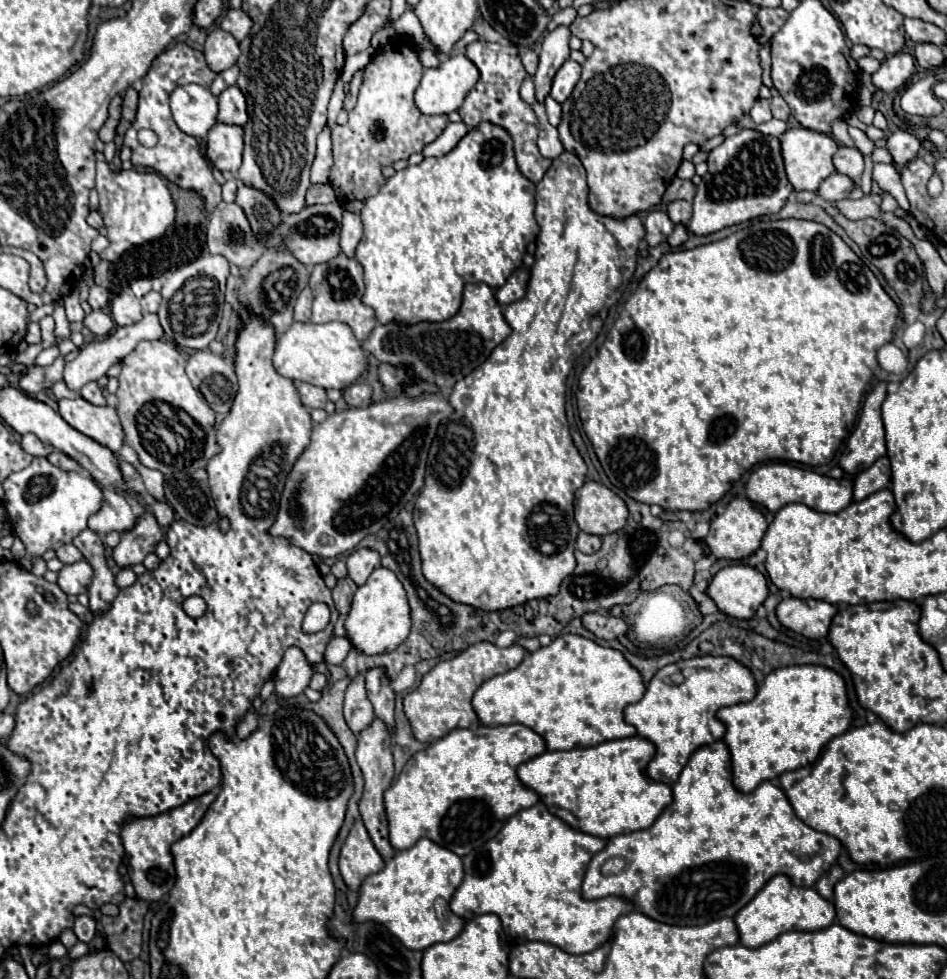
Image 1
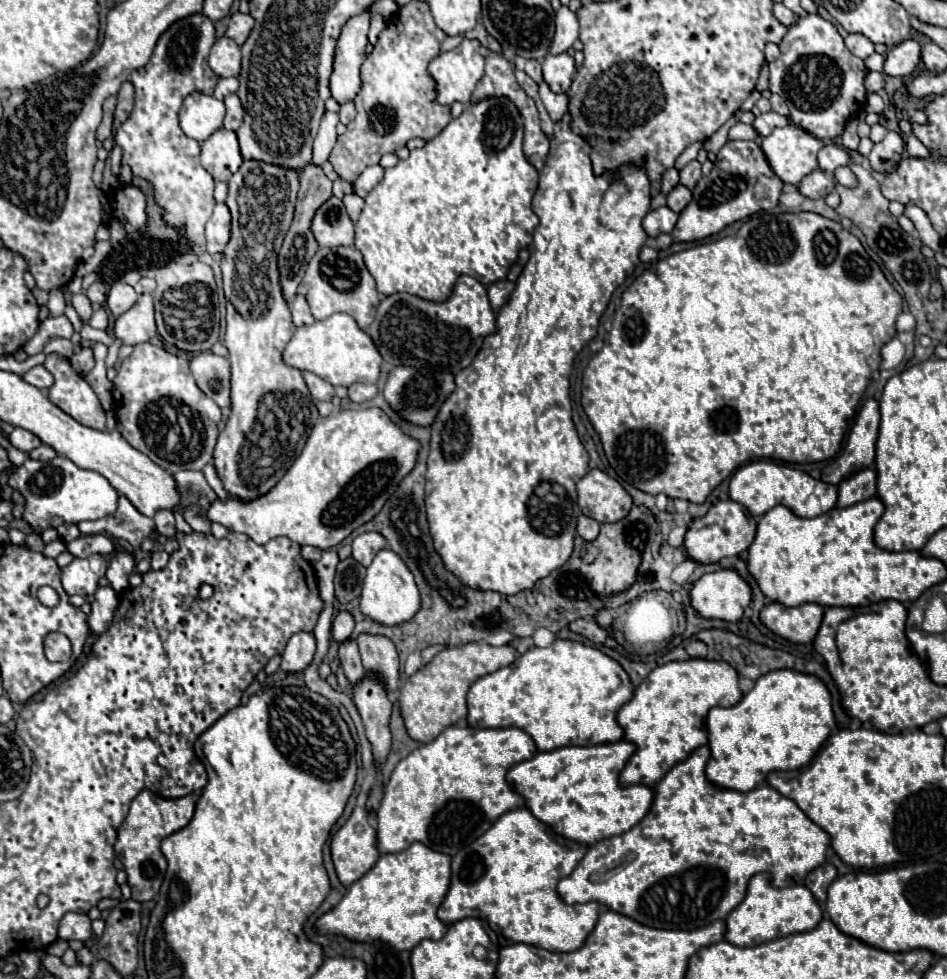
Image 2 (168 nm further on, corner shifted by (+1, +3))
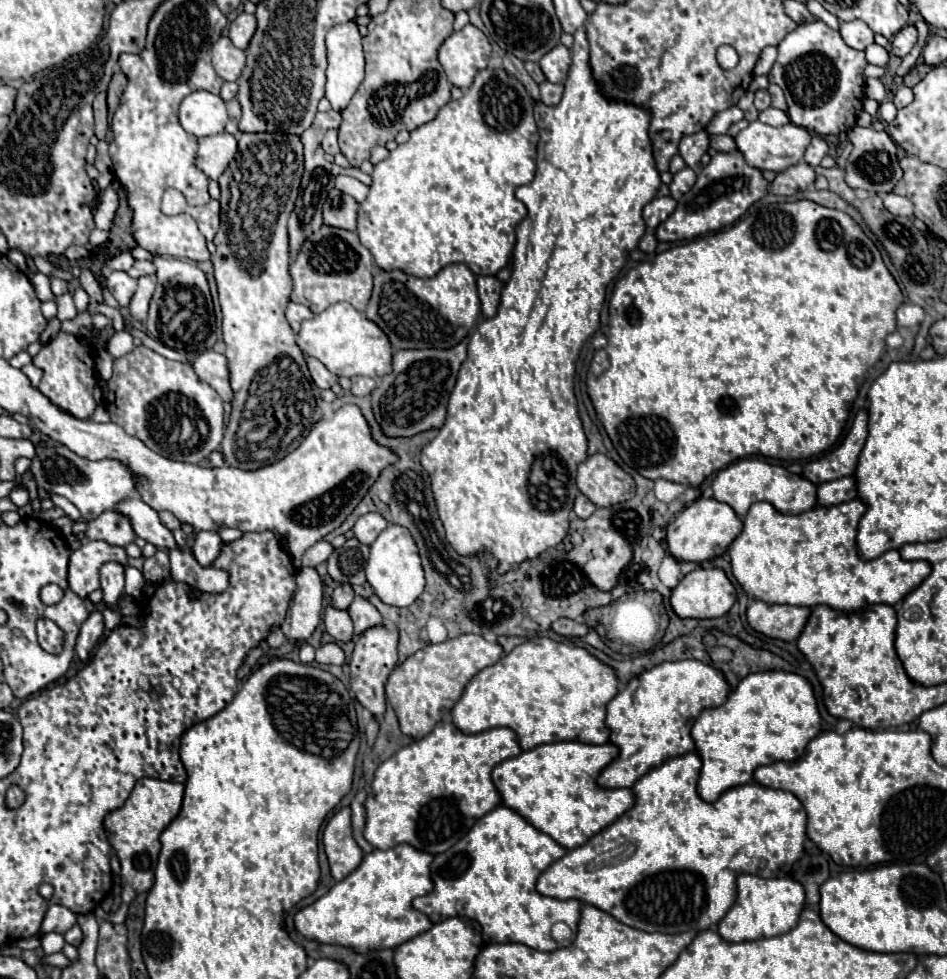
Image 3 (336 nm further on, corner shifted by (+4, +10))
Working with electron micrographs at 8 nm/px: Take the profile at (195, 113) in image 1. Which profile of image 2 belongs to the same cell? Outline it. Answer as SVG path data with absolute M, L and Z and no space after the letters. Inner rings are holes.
M194 92L184 100L180 110L180 128L188 138L204 142L210 134L214 134L214 130L222 128L224 114L226 108L222 100Z

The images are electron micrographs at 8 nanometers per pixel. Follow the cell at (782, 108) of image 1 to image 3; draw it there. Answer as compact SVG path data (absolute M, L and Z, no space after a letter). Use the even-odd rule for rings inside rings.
M769 85L769 93L771 93L771 105L777 107L777 109L787 111L787 103L785 103L785 95L783 95L781 87L777 87L777 85Z

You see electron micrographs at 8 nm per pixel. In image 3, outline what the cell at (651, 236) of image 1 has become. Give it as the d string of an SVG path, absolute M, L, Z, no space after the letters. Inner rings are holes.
M655 197L643 207L643 219L647 227L657 229L657 225L663 223L673 211L675 211L675 201L671 197Z

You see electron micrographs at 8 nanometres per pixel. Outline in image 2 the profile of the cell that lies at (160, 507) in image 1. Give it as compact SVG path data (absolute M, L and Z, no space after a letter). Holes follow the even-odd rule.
M160 510L156 516L154 516L154 522L156 522L156 530L158 534L166 536L166 538L174 538L178 534L176 526L174 526L174 514L170 510Z

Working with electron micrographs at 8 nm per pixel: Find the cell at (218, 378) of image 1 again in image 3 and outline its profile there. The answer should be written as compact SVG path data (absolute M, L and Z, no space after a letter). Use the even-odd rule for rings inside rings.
M207 349L199 353L193 361L193 369L197 377L205 383L209 383L223 401L233 399L233 391L229 387L229 371L227 371L227 359L221 353L215 353L213 349Z

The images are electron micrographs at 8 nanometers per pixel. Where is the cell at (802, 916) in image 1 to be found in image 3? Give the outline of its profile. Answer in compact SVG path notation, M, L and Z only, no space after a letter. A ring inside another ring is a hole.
M741 873L737 877L737 899L719 923L719 935L733 943L763 939L767 935L783 935L799 923L805 907L805 889L795 879L763 879L757 875Z

